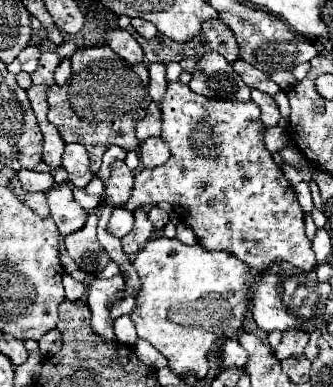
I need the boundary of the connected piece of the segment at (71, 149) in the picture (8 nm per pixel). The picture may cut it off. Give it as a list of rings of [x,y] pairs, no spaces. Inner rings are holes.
[[[79,143],[65,145],[61,167],[69,173],[71,185],[79,187],[79,189],[83,189],[93,177],[93,173],[89,171],[89,155],[83,149],[83,145],[79,145]]]

